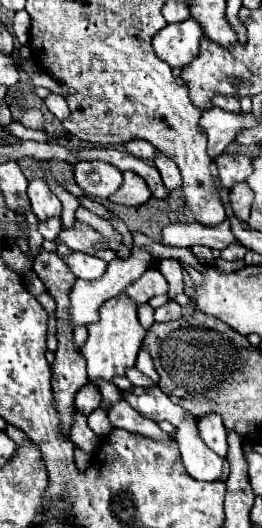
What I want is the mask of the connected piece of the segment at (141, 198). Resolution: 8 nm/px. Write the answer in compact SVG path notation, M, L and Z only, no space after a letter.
M126 171L122 191L116 191L110 197L110 201L120 203L120 205L138 207L138 205L144 205L150 197L152 197L152 193L150 193L150 187L144 183L144 179L132 171Z

